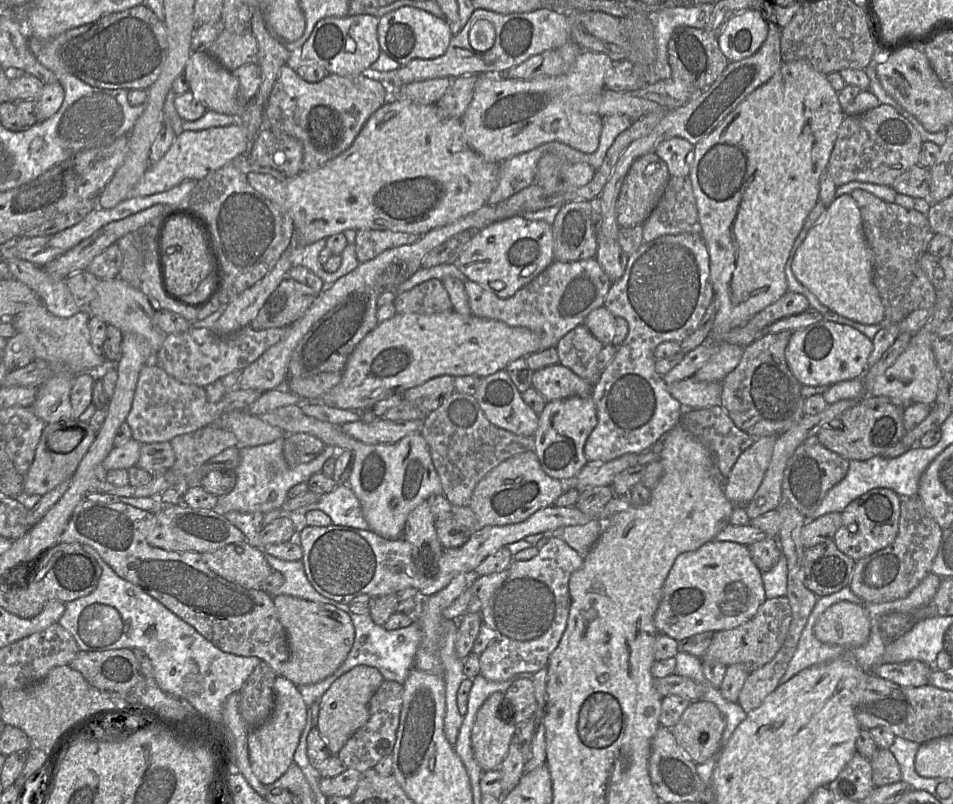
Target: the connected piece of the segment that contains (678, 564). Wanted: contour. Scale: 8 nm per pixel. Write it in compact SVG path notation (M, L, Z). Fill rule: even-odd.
M712 539L694 551L677 556L663 585L654 624L658 632L679 641L705 631L735 628L752 618L766 599L762 572L753 562L748 545Z

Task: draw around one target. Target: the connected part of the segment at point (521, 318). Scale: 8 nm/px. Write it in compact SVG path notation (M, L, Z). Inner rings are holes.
M594 257L573 262L553 261L509 298L498 297L469 279L463 284L472 315L498 320L513 327L525 327L540 338L540 350L543 350L555 347L564 335L583 324L592 310L603 306L612 282Z

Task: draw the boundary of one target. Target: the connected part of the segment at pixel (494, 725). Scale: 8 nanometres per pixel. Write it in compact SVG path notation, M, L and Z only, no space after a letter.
M498 691L491 694L477 711L472 726L471 746L483 772L499 769L517 733L513 717L507 715L508 720L500 720L501 712L507 713L502 710L504 696Z

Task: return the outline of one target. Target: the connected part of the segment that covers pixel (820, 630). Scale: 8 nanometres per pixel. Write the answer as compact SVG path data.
M839 601L829 606L814 625L818 640L836 644L847 651L865 644L870 635L870 621L859 605Z

